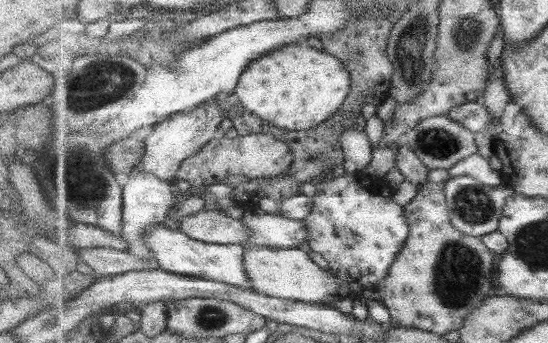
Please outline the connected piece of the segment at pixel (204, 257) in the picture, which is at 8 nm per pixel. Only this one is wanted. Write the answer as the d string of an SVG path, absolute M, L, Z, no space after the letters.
M154 226L145 233L146 244L148 248L152 248L152 252L156 254L157 261L162 269L168 272L176 273L184 276L202 277L212 279L226 284L236 285L246 288L248 283L248 274L246 274L246 264L244 264L245 248L241 244L208 244L204 241L194 240L188 237L179 229L170 230L162 226Z

